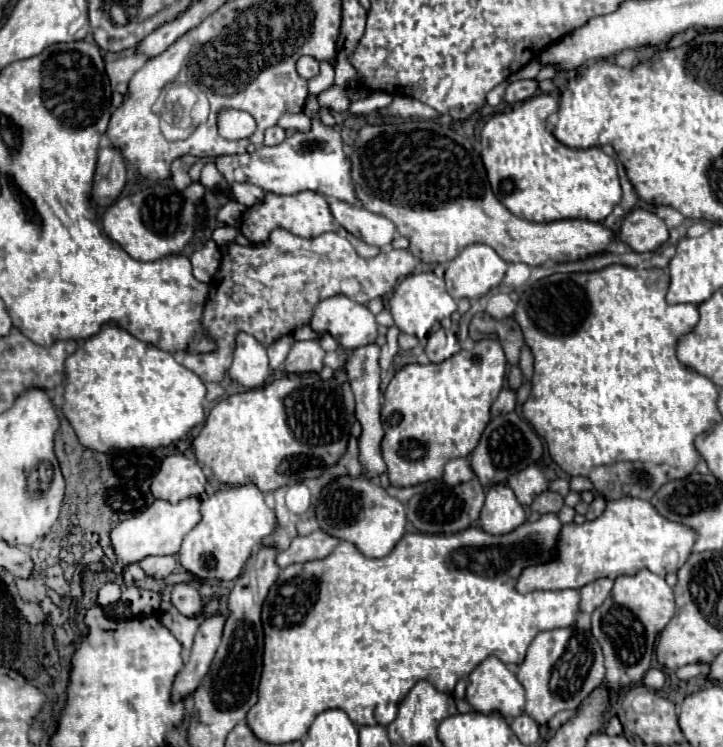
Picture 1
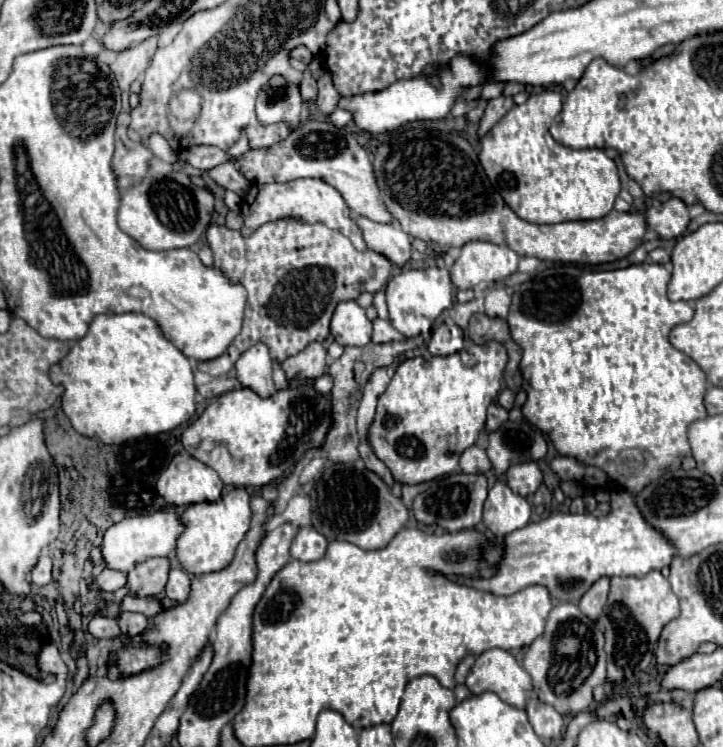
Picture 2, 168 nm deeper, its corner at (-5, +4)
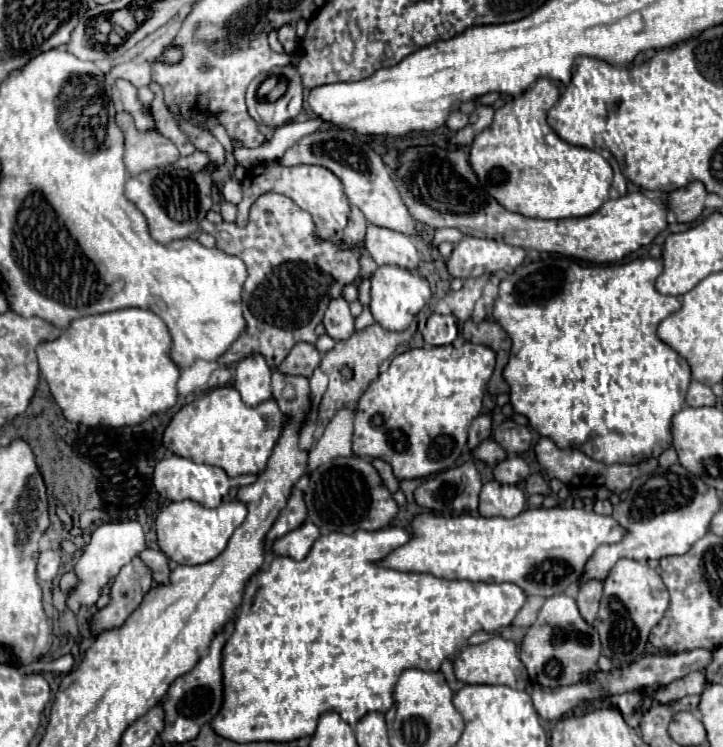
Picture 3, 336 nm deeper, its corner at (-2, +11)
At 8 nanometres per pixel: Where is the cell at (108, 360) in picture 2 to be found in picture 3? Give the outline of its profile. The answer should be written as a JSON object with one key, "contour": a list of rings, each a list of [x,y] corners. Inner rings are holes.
{"contour":[[[118,309],[80,317],[56,341],[36,347],[40,373],[64,417],[88,427],[126,427],[176,405],[180,369],[170,361],[170,333],[166,323],[148,309]]]}

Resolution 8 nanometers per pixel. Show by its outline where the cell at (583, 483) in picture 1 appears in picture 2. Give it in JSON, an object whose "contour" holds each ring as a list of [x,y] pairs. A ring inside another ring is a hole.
{"contour":[[[623,488],[611,492],[611,512],[607,516],[557,512],[545,520],[529,522],[525,528],[507,534],[503,538],[503,542],[505,542],[505,558],[501,560],[499,570],[493,578],[489,578],[489,580],[455,578],[455,580],[465,582],[475,588],[481,588],[485,592],[493,592],[493,594],[515,594],[531,584],[541,584],[541,586],[549,588],[549,592],[555,600],[567,602],[567,600],[581,598],[591,588],[591,584],[595,580],[599,580],[601,576],[641,578],[651,570],[661,570],[663,566],[669,566],[671,560],[677,556],[675,546],[663,536],[663,532],[659,532],[659,528],[651,528],[651,524],[647,524],[647,520],[643,520],[643,514],[639,512],[633,496]]]}

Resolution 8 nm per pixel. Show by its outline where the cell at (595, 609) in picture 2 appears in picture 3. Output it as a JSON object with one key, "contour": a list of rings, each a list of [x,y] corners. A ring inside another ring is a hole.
{"contour":[[[586,581],[580,585],[576,603],[578,603],[578,609],[584,617],[584,621],[588,621],[590,625],[596,619],[600,597],[602,597],[602,581]]]}

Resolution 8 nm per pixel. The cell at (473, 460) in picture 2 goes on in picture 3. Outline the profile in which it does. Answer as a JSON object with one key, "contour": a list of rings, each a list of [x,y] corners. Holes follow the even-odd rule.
{"contour":[[[484,441],[478,449],[474,449],[472,451],[474,453],[474,457],[478,457],[480,461],[486,461],[486,463],[498,463],[498,461],[502,461],[502,459],[506,459],[508,457],[508,453],[496,443],[496,441]]]}

